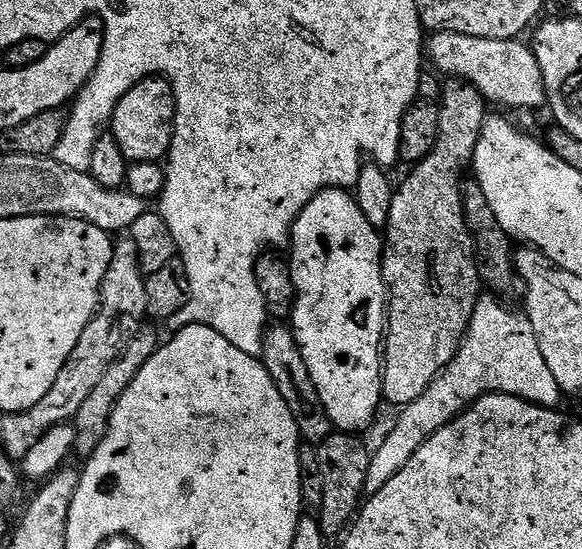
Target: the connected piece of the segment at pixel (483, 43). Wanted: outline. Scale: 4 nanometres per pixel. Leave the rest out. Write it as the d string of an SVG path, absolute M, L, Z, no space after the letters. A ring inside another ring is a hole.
M436 31L428 39L428 59L439 67L434 66L443 76L472 84L486 98L487 104L500 103L504 107L530 111L546 103L544 77L534 52L518 39L468 37L451 31Z

